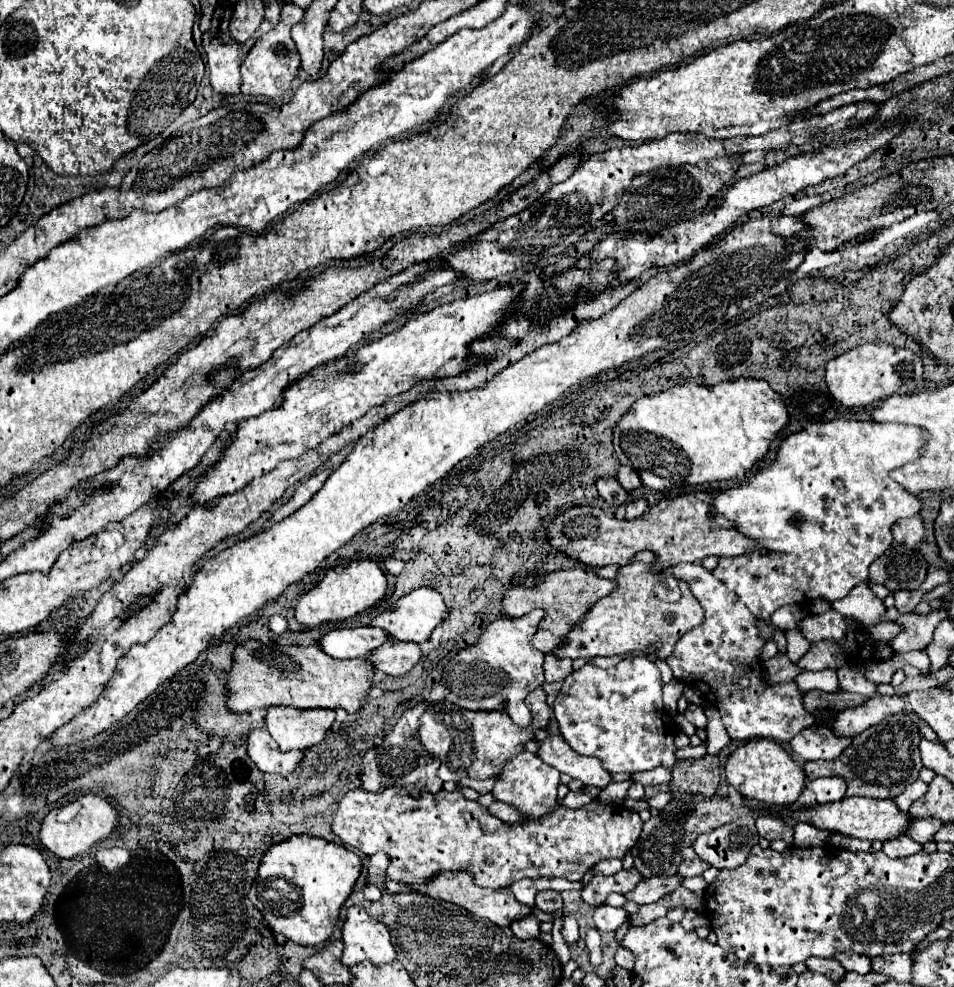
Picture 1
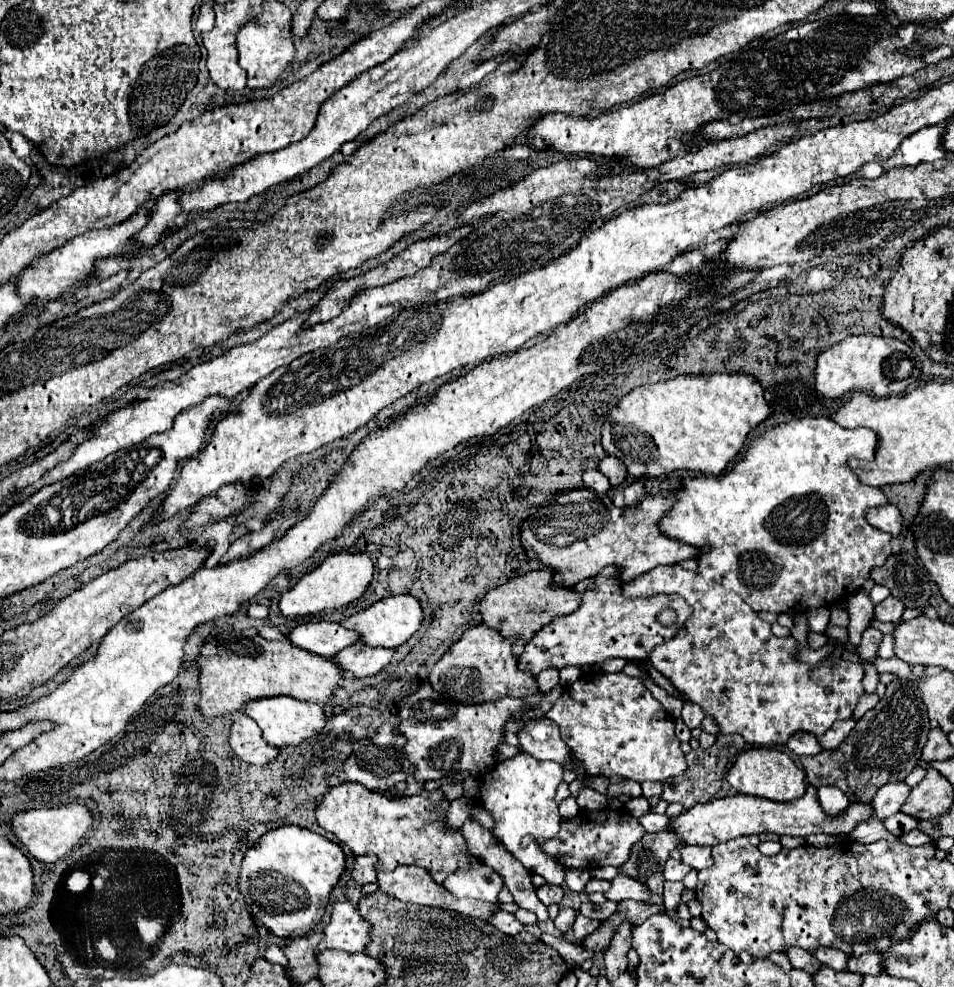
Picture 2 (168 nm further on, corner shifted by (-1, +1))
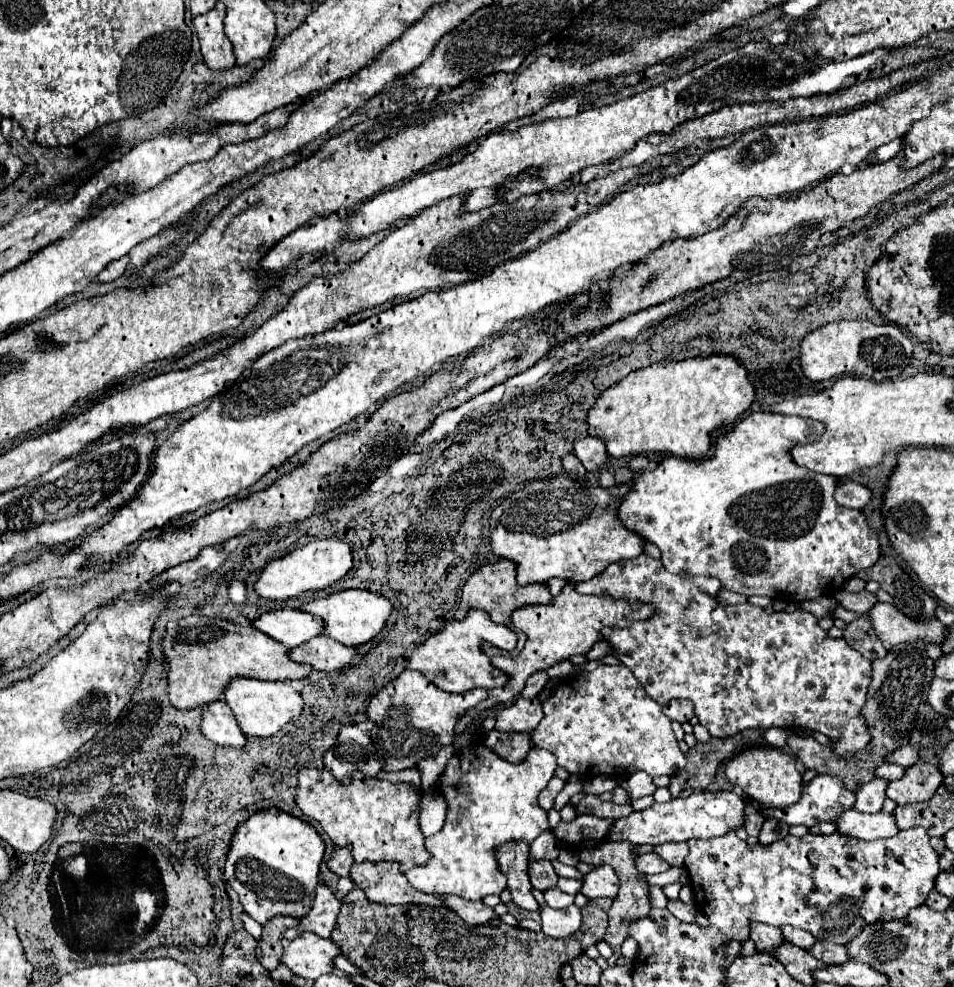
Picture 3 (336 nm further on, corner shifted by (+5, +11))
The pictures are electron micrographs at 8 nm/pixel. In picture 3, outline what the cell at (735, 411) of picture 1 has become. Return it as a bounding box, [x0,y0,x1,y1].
[587,355,755,459]

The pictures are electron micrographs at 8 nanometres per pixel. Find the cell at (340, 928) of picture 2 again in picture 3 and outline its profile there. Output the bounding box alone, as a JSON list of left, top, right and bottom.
[285,883,341,939]

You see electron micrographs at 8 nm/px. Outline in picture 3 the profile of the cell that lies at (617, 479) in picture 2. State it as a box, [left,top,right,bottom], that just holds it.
[575,437,609,473]

